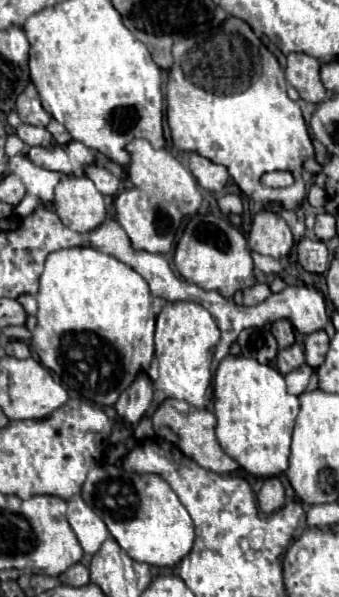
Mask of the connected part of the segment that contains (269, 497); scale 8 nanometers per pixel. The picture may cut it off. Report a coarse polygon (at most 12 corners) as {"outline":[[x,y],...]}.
{"outline":[[268,478],[258,492],[258,506],[272,514],[284,506],[284,488]]}

